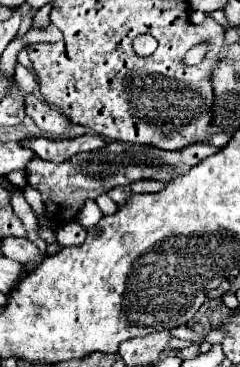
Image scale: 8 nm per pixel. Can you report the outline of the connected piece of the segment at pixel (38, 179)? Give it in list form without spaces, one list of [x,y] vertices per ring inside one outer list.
[[[110,141],[106,147],[102,147],[98,151],[78,153],[64,163],[52,163],[52,161],[44,161],[40,157],[34,159],[28,165],[28,185],[40,191],[46,211],[62,211],[62,213],[66,211],[66,219],[72,221],[78,215],[78,211],[82,209],[86,199],[96,199],[98,195],[108,193],[114,187],[130,185],[130,183],[142,181],[142,179],[170,183],[172,177],[178,177],[180,173],[188,173],[188,169],[192,169],[202,159],[206,159],[218,151],[220,151],[220,147],[214,147],[210,143],[188,145],[188,149],[180,149],[180,151],[164,151],[164,149],[146,147],[146,145]]]

